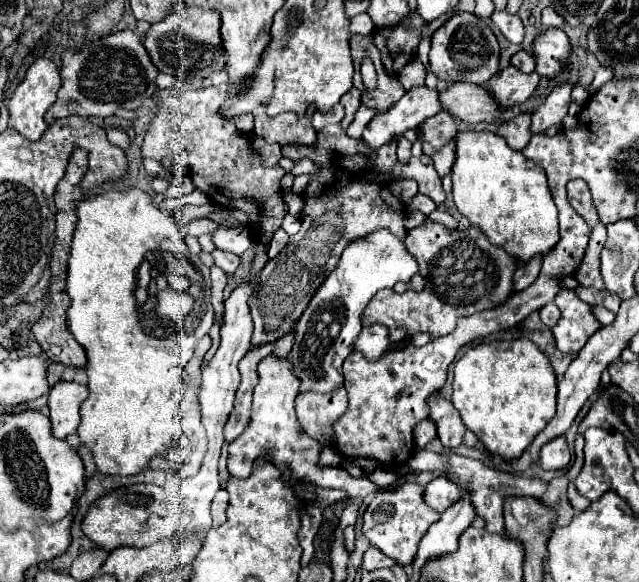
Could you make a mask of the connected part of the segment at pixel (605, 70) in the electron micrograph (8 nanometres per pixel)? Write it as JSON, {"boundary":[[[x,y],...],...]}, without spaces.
{"boundary":[[[602,65],[602,67],[596,71],[596,77],[594,77],[594,81],[592,81],[590,89],[588,89],[588,91],[590,91],[590,95],[592,95],[594,91],[598,91],[598,87],[600,87],[600,85],[604,85],[606,81],[610,81],[612,77],[614,77],[614,69],[612,69],[612,67],[604,67],[604,65]]]}

